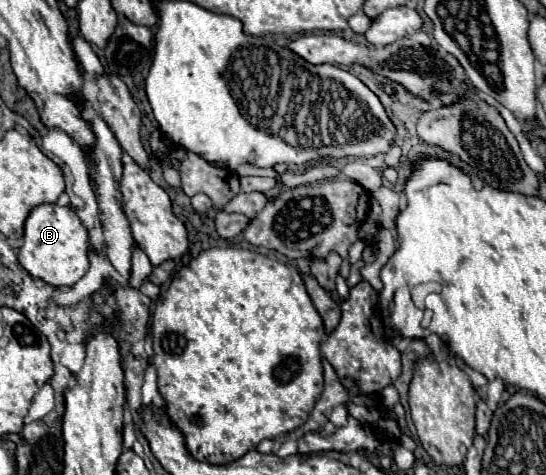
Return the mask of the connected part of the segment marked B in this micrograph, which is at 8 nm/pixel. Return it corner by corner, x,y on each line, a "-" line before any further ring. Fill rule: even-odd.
39,204
25,222
23,246
19,248
19,264
33,276
51,286
73,286
89,270
89,234
71,206

